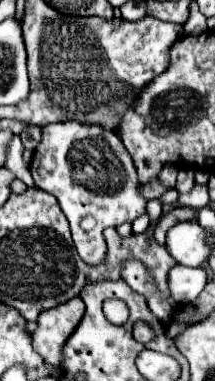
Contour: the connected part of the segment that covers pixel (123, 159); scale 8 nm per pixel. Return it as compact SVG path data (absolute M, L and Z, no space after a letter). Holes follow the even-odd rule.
M78 121L46 125L42 141L34 151L30 173L42 191L58 199L64 215L70 219L76 251L88 265L100 265L106 259L104 227L134 223L134 219L146 213L146 199L138 191L140 183L130 153L114 131L100 125ZM84 219L86 229L82 227Z

